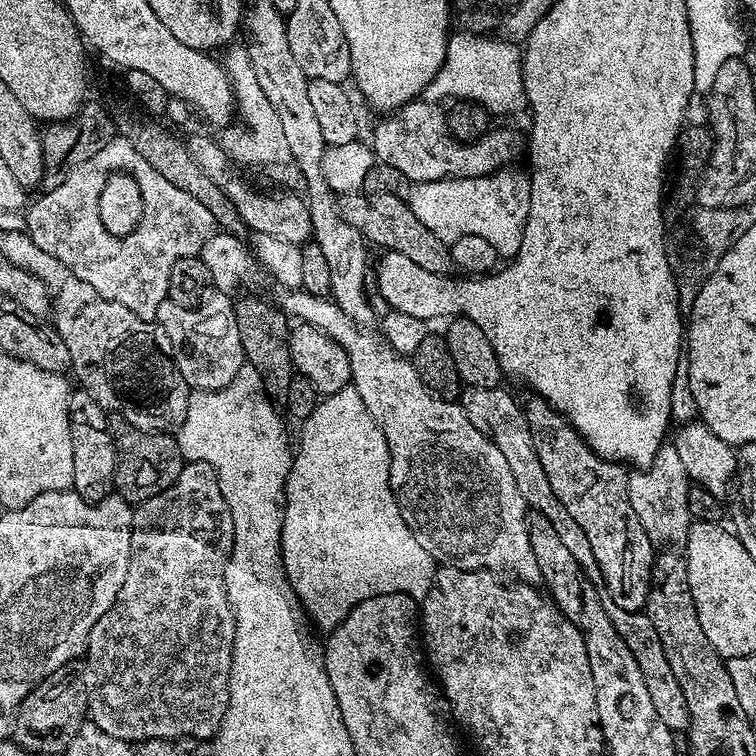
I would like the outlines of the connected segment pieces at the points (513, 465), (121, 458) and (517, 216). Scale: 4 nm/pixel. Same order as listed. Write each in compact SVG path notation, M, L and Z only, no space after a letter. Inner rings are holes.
M465 387L458 397L458 403L464 407L464 413L470 418L470 422L474 422L474 426L478 426L478 430L482 430L482 434L486 434L486 438L490 438L490 442L494 442L498 450L502 450L510 471L514 473L514 482L518 482L518 494L522 494L531 511L540 512L550 518L558 538L562 538L563 544L570 549L570 554L574 554L587 583L595 586L606 614L610 614L618 634L622 634L626 646L630 646L630 654L634 654L634 662L638 662L642 678L646 678L646 690L650 690L650 702L654 702L658 718L662 718L662 722L666 722L673 733L683 733L688 726L686 698L682 694L682 686L678 686L678 678L674 678L674 670L670 670L670 662L666 658L666 650L662 650L658 630L654 630L654 622L650 622L647 614L622 610L622 606L618 606L614 598L610 598L604 585L602 570L598 570L598 562L594 562L594 550L590 550L590 542L586 542L586 533L582 531L582 526L578 526L578 522L574 522L571 514L566 514L566 506L558 502L558 494L554 494L554 486L550 486L550 478L546 478L546 470L542 470L542 462L538 462L538 450L534 450L534 438L530 438L530 426L524 417L521 401L516 401L506 388Z
M109 415L108 432L116 447L116 469L114 470L114 488L122 499L135 506L144 500L154 498L166 490L178 478L186 463L175 435L166 432L147 432L138 430L126 418Z
M503 171L501 176L457 176L415 185L410 192L414 214L418 214L418 218L446 242L466 234L478 234L478 238L486 238L486 242L494 246L497 257L516 256L522 246L526 218L530 214L530 178L525 173L512 171ZM500 178L503 188L500 188Z

